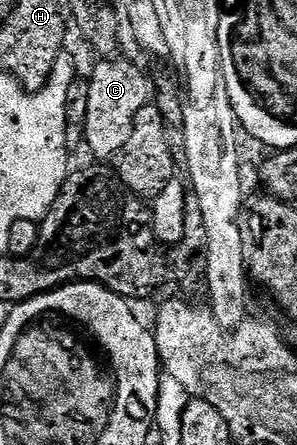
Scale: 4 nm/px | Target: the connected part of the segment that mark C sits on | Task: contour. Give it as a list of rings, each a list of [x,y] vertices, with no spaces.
[[[103,58],[98,62],[87,88],[87,144],[93,155],[107,162],[118,156],[125,142],[129,142],[137,114],[152,99],[153,87],[148,73],[124,58]]]

